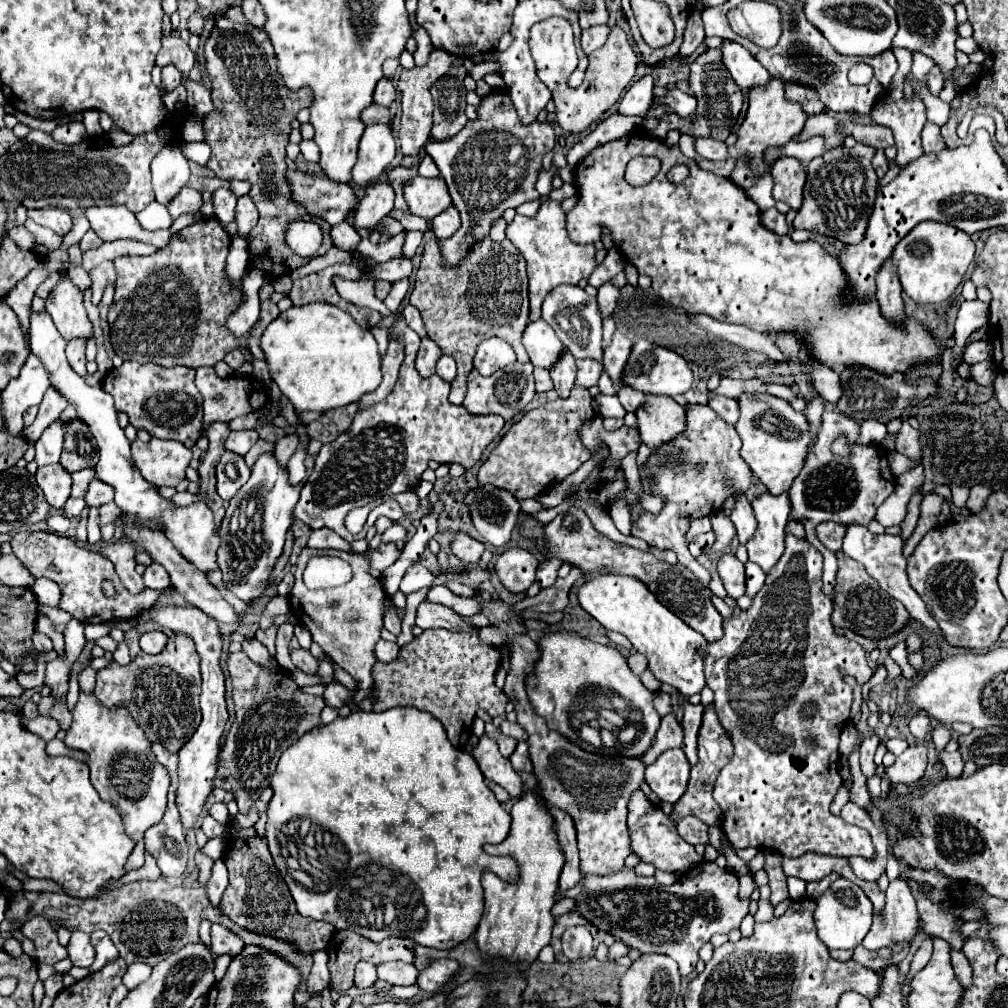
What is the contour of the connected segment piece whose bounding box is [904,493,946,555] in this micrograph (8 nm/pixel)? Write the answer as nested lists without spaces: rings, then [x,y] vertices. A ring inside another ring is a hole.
[[[930,493],[922,499],[922,505],[920,505],[920,519],[918,519],[918,525],[912,533],[912,537],[906,541],[906,547],[904,547],[904,555],[910,555],[914,551],[914,547],[920,543],[920,539],[924,537],[924,533],[928,533],[932,527],[938,525],[938,515],[942,511],[942,505],[944,505],[944,497],[942,495],[936,495],[936,493]]]

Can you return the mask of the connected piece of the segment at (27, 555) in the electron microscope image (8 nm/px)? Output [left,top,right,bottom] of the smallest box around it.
[12,531,160,623]

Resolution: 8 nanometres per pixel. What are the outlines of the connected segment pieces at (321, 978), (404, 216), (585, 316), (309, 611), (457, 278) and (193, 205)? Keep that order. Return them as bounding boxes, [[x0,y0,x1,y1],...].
[[306,951,330,993],[390,211,430,231],[542,284,602,363],[290,547,388,689],[410,239,530,405],[168,187,202,221]]

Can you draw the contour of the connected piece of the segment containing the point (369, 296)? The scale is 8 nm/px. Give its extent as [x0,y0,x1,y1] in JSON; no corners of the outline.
[334,273,390,317]

